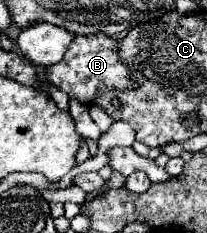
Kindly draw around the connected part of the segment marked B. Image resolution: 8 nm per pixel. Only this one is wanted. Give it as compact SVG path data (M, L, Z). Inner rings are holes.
M87 34L87 36L75 36L65 58L57 64L47 66L45 70L47 80L63 90L69 98L75 98L81 104L95 104L95 98L99 90L109 88L109 90L133 90L137 88L135 78L133 78L133 68L125 62L121 62L119 56L119 40L107 36L107 34Z

